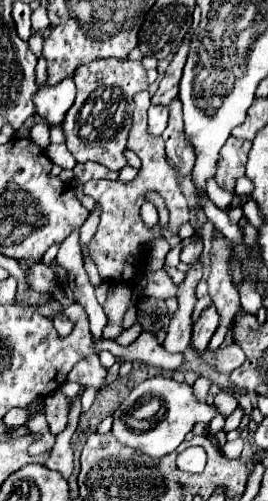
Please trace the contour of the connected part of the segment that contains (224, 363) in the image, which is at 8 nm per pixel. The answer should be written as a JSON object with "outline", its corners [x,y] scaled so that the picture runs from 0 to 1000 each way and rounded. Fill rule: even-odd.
{"outline":[[[836,687],[828,695],[813,695],[806,703],[791,703],[784,695],[769,695],[754,707],[746,707],[746,715],[769,723],[769,727],[784,727],[784,731],[799,731],[806,735],[806,743],[866,743],[873,735],[888,735],[903,723],[910,723],[910,703],[896,699],[896,691],[888,687]]]}

